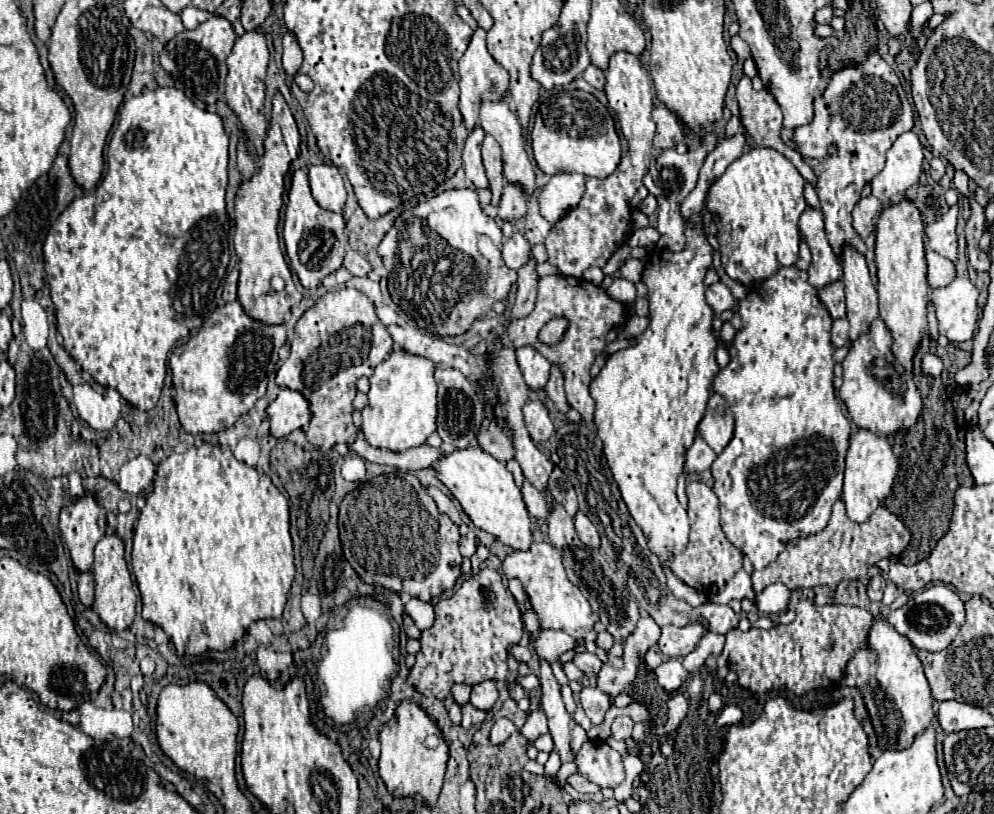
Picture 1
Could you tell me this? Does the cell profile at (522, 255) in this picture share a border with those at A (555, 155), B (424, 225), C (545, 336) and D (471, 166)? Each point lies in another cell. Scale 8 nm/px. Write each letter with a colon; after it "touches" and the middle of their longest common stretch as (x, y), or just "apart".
A: apart
B: touches (503, 258)
C: apart
D: apart

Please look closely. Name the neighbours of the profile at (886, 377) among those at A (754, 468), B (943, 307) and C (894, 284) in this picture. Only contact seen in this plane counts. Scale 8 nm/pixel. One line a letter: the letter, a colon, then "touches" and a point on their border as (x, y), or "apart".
A: touches (838, 397)
B: apart
C: touches (891, 348)

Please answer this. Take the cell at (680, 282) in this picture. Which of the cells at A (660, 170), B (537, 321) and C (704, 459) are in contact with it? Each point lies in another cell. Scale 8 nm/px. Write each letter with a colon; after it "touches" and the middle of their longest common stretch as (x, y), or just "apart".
A: touches (678, 251)
B: touches (593, 400)
C: touches (687, 450)

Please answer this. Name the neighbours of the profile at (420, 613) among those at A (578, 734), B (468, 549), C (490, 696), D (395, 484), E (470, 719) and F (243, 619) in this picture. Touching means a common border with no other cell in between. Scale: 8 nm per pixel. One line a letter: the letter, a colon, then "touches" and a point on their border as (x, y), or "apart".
A: apart
B: apart
C: apart
D: touches (421, 600)
E: apart
F: apart

